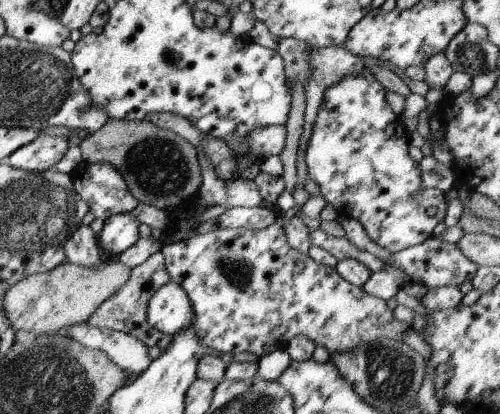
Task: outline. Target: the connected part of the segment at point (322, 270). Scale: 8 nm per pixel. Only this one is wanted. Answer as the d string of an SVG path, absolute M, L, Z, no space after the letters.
M280 220L259 230L215 228L162 246L163 264L170 281L181 286L191 302L193 328L199 342L216 352L247 352L258 359L273 351L285 351L293 336L305 336L314 347L323 346L328 354L349 352L361 342L375 338L400 341L401 334L410 329L405 322L393 317L386 302L369 296L362 288L347 283L331 266L314 262L287 244Z

